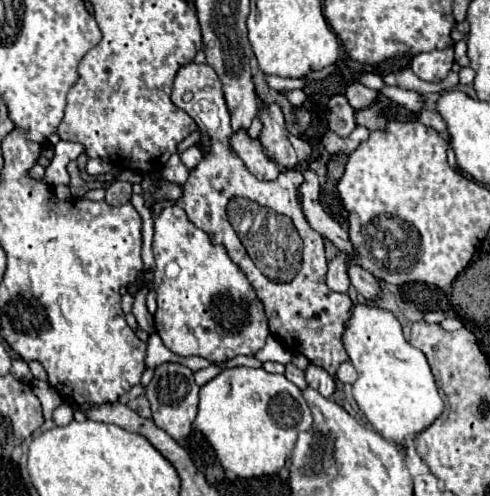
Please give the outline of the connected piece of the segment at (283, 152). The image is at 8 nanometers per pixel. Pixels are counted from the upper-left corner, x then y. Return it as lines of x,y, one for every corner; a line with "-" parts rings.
261,105
263,109
259,111
259,117
263,121
263,131
259,135
263,149
271,159
275,159
281,167
293,169
297,165
297,157
293,151
293,145
287,139
287,129
285,129
285,119
283,113
277,105

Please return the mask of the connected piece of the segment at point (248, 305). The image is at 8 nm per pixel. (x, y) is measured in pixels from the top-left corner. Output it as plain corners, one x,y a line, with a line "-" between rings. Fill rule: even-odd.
169,205
161,211
155,221
153,235
153,255
155,255
155,291
157,291
157,311
155,311
155,331
163,339
165,347
181,357
199,355
209,361
227,361
237,355
255,355
269,337
267,317
263,305
257,299
245,273
229,259
221,245
213,245
209,235
197,229
179,205

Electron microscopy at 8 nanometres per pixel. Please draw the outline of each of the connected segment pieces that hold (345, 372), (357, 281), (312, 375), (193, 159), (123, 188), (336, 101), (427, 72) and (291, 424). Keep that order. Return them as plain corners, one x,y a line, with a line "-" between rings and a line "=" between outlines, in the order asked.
345,361
345,363
339,365
335,377
337,377
341,383
349,383
349,385
351,385
351,383
355,383
355,379
357,379
357,371
355,371
355,367
353,367
349,361
=
353,265
349,267
349,277
351,277
351,285
355,287
357,293
361,293
367,301
375,301
381,293
381,287
379,287
379,281
365,269
=
311,363
305,369
305,379
307,379
309,387
317,389
323,397
331,397
333,391
335,391
335,379
323,367
319,367
319,365
=
191,145
187,151
181,153
181,163
183,163
187,169
193,169
201,159
203,159
203,151
201,151
199,145
=
117,181
111,187
107,187
107,195
105,195
105,203
107,205
123,205
131,199
133,191
131,191
131,183
125,181
=
333,95
327,105
327,123
333,133
347,137
355,129
355,109
349,105
345,95
=
435,49
429,53
419,53
413,57
413,73
423,81
439,83
445,79
453,65
453,49
=
233,367
223,369
217,377
213,377
199,389
199,411
195,417
195,427
215,449
223,469
233,471
235,475
245,479
279,473
297,441
299,431
311,427
311,421
311,411
307,401
303,399
301,389
279,373
267,373
265,369
253,367

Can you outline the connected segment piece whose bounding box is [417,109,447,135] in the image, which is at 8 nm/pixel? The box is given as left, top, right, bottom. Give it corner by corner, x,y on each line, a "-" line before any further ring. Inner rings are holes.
421,109
419,111
419,117
417,117
423,125
427,125
427,127
433,127
433,129
437,129
439,133
443,133
445,135
445,121
435,113
435,111
427,111
427,109

